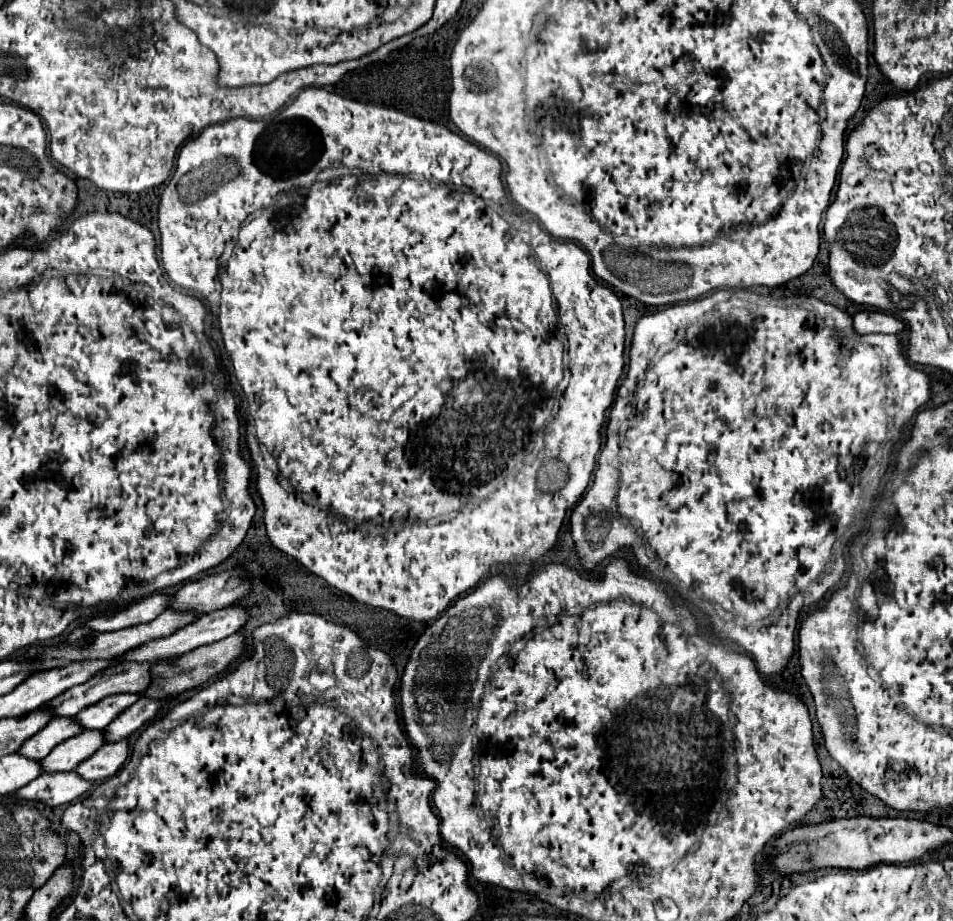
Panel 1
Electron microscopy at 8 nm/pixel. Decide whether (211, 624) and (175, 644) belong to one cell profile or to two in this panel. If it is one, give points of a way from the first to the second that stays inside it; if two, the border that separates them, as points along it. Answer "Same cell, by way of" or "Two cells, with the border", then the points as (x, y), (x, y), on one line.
Same cell, by way of (192, 632)

